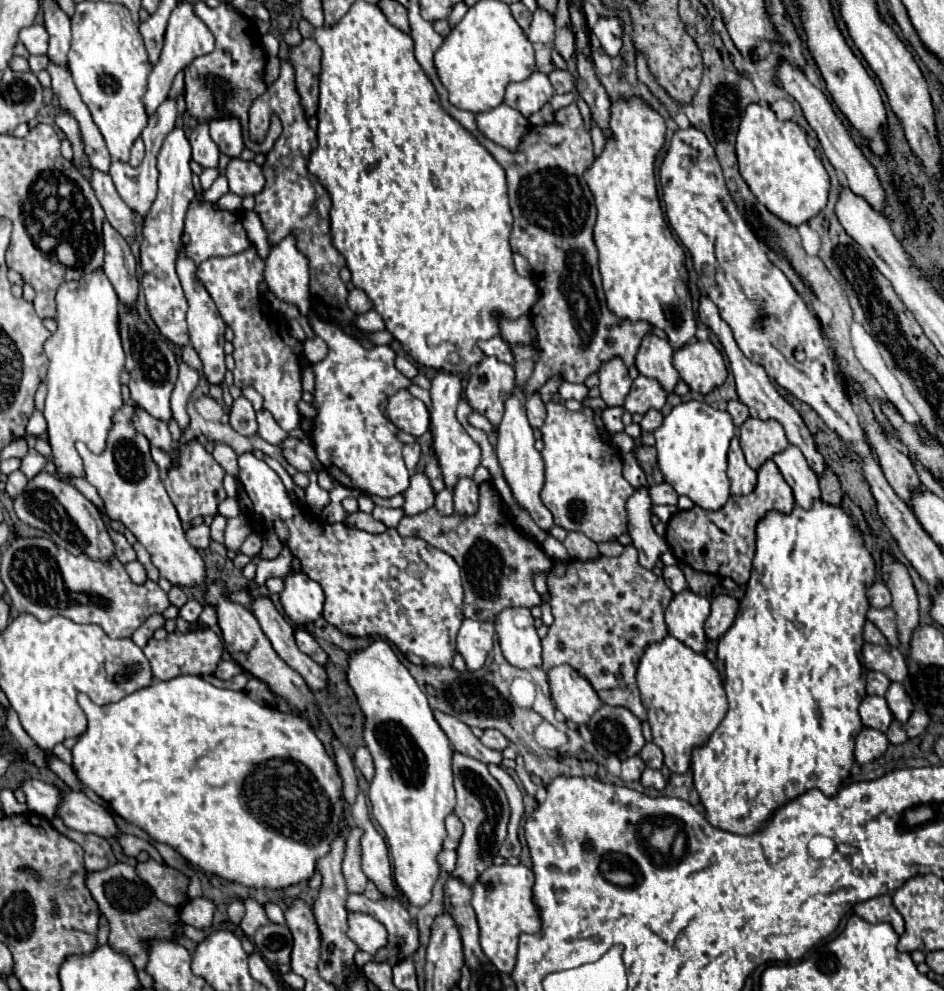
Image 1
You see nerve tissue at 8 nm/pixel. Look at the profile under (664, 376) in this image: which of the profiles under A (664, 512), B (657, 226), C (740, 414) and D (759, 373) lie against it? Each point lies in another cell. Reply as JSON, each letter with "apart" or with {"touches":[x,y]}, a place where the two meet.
{"A":"apart","B":{"touches":[670,343]},"C":"apart","D":"apart"}

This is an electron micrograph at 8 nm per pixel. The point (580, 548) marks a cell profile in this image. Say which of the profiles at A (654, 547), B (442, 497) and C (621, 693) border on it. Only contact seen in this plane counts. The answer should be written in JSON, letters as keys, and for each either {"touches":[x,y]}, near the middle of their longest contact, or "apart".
{"A":"apart","B":"apart","C":{"touches":[585,559]}}

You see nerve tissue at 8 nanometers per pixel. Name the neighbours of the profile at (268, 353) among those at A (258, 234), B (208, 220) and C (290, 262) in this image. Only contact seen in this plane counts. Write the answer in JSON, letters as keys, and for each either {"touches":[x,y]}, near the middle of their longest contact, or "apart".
{"A":{"touches":[256,252]},"B":{"touches":[224,256]},"C":{"touches":[263,269]}}

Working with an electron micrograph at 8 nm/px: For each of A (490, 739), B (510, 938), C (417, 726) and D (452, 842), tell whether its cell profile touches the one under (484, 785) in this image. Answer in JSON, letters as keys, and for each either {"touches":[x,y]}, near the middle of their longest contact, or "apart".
{"A":"apart","B":{"touches":[480,874]},"C":{"touches":[453,782]},"D":{"touches":[463,828]}}

